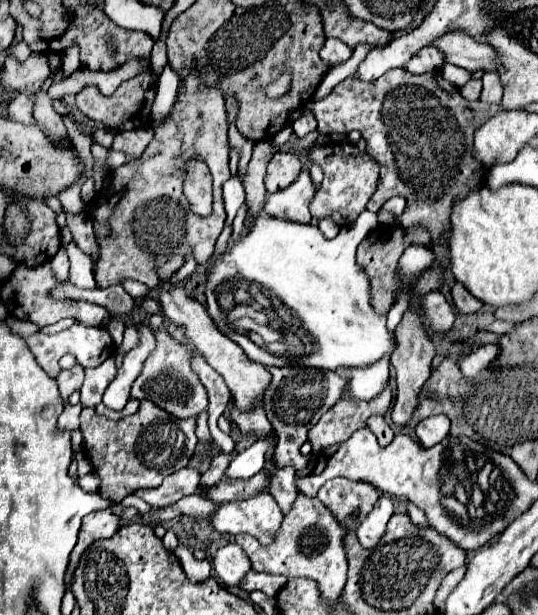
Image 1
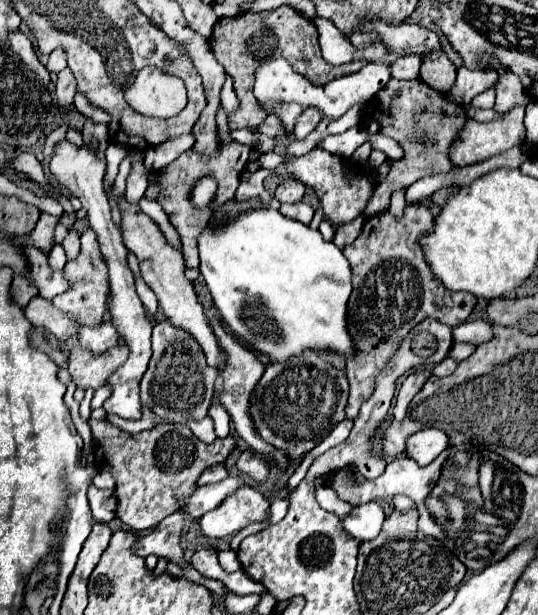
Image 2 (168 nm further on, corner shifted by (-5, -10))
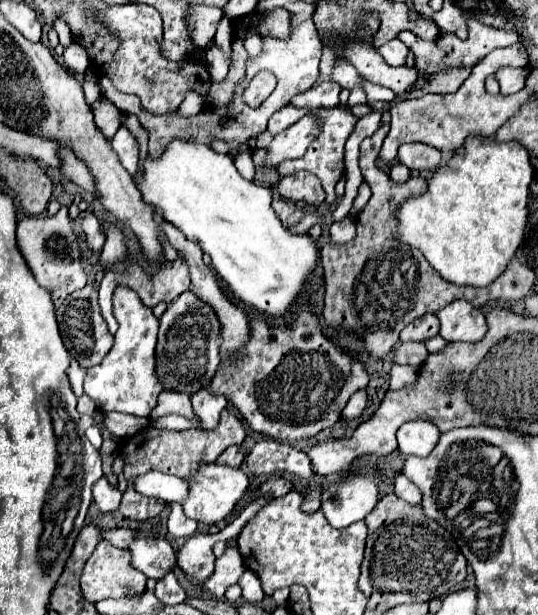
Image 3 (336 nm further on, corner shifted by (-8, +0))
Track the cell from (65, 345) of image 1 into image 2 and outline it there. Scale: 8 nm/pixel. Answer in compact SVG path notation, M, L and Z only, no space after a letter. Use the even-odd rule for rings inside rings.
M102 322L94 328L82 328L80 330L80 344L84 348L90 348L96 354L106 352L108 348L118 344L120 336L114 336L114 328L108 326L108 322Z

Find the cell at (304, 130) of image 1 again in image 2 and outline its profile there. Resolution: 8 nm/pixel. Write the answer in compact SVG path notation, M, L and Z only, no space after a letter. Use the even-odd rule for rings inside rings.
M314 106L304 108L302 116L298 116L298 120L294 124L294 136L296 136L296 140L304 140L318 126L320 118L322 118L322 112L318 108L314 108Z

